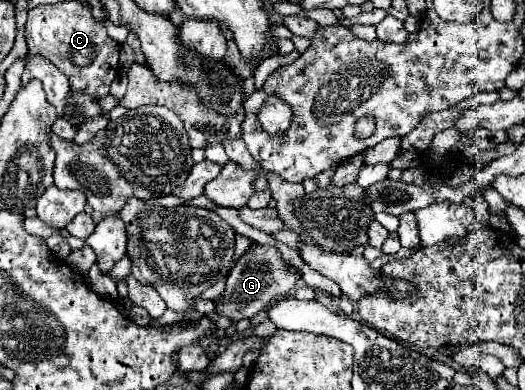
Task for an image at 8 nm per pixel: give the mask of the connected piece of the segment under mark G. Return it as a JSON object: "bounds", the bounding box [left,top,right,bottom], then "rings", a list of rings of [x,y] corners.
{"bounds":[216,244,300,324],"rings":[[[256,244],[256,250],[248,250],[236,266],[232,266],[224,290],[224,302],[216,304],[216,312],[220,316],[228,316],[232,324],[244,318],[256,316],[260,310],[268,308],[268,302],[274,302],[276,298],[284,298],[284,294],[292,294],[300,278],[292,278],[290,274],[284,274],[284,266],[288,266],[282,258],[280,252],[274,248],[266,248]]]}

